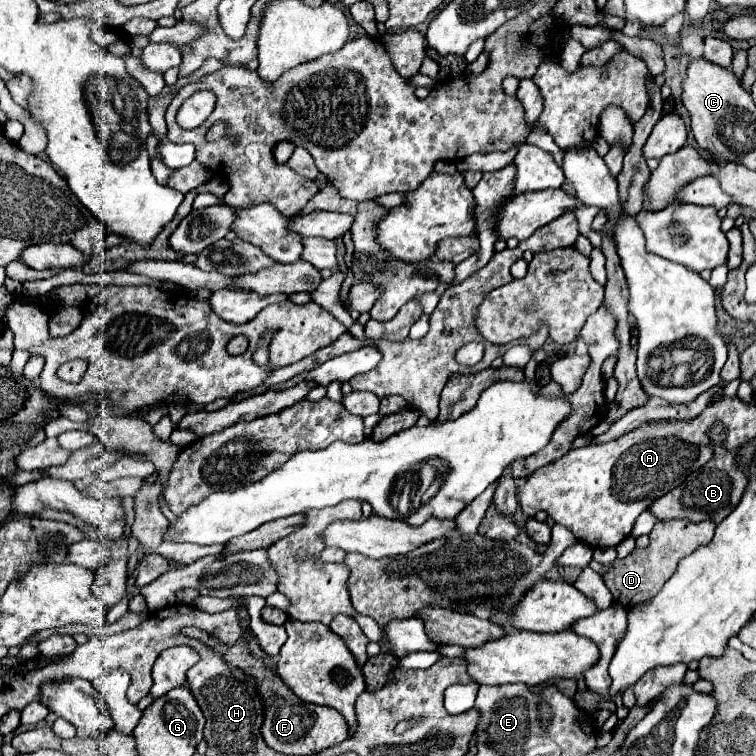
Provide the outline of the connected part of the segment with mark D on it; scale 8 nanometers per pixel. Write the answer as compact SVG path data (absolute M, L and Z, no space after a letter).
M664 520L664 522L656 522L652 536L650 536L650 544L648 548L636 548L628 558L618 560L608 564L608 570L602 574L610 594L612 594L612 606L622 606L624 610L632 610L638 604L648 602L652 596L656 596L664 582L676 572L678 560L682 560L684 556L688 556L690 552L694 552L698 546L704 546L712 540L714 536L714 528L716 524L712 520L704 520L704 522L684 522L684 520Z

